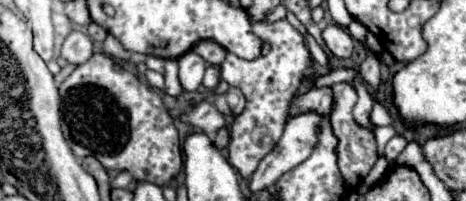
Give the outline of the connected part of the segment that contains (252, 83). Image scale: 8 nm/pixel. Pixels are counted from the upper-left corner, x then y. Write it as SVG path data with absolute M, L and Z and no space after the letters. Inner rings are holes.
M286 18L274 24L256 22L254 34L270 42L270 51L267 55L248 62L236 58L234 54L228 54L224 64L220 66L222 80L226 80L230 86L240 88L246 96L246 108L242 114L236 116L230 128L228 144L228 160L244 178L250 178L252 172L258 168L260 160L278 144L290 114L290 102L298 94L302 82L312 80L316 76L304 34L300 34Z

